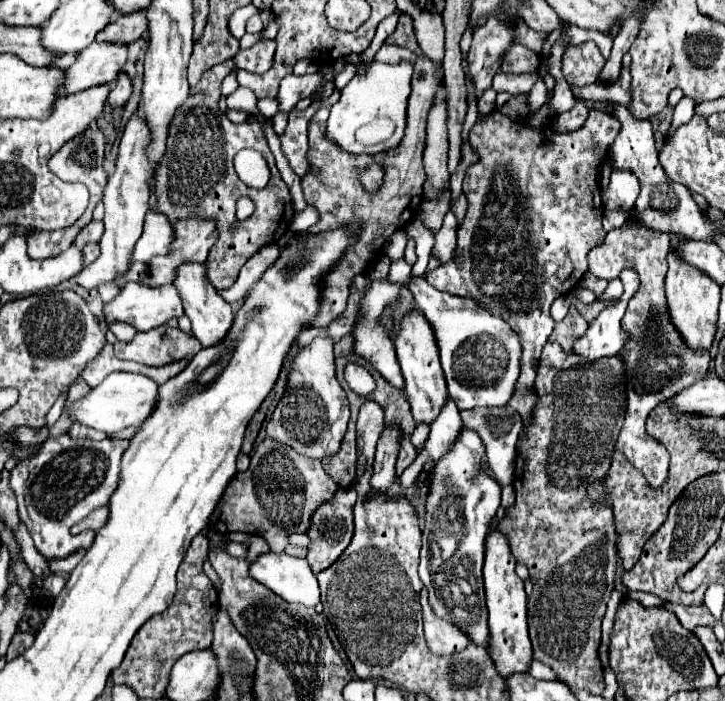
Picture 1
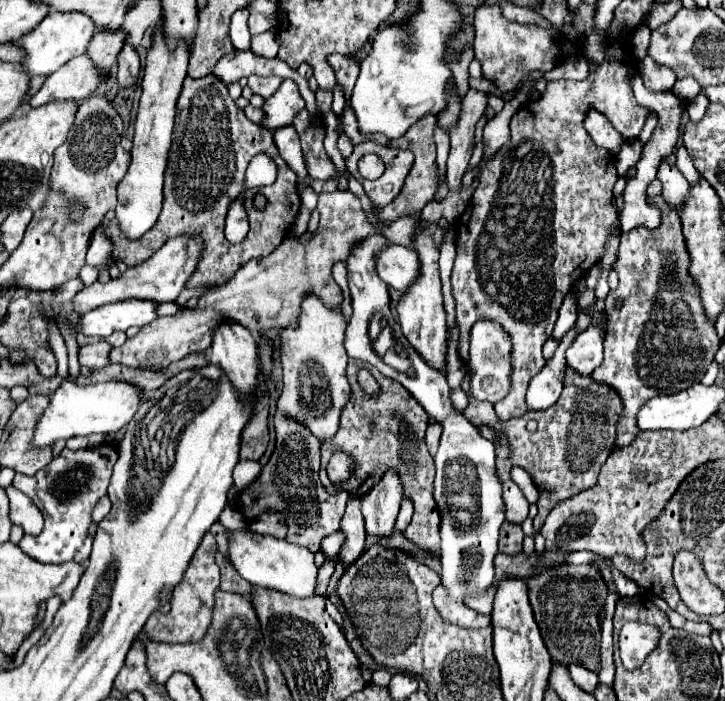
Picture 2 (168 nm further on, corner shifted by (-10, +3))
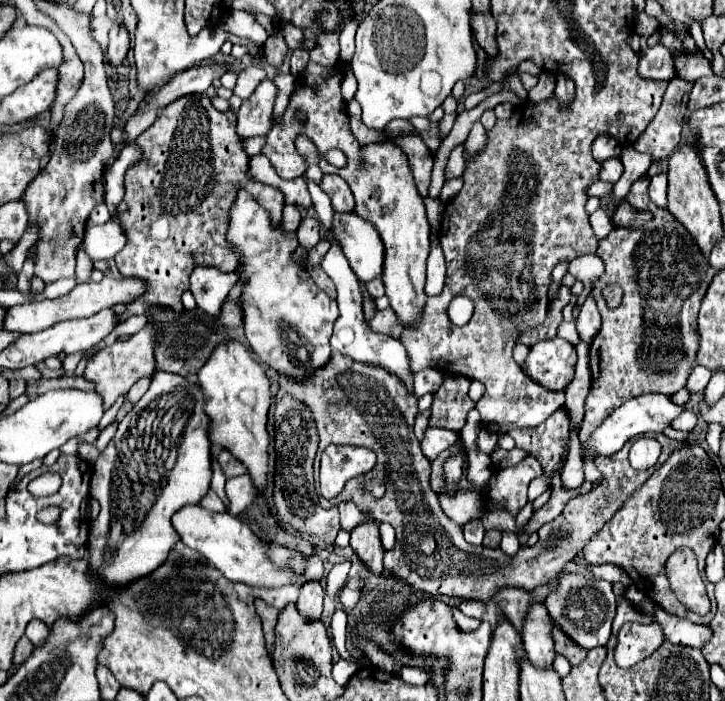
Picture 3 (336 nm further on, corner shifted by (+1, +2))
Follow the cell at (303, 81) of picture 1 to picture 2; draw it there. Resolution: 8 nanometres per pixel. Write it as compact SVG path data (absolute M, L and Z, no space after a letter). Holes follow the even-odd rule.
M284 80L280 84L280 88L264 100L262 112L262 126L268 130L276 130L282 126L292 124L294 116L304 108L304 98L300 96L296 84L292 84L292 80Z

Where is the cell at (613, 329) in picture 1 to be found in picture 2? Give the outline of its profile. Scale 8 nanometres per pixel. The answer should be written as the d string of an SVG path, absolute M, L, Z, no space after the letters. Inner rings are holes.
M590 326L588 330L580 332L572 346L566 350L566 366L578 372L580 376L588 376L594 368L602 364L602 350L604 350L604 332Z

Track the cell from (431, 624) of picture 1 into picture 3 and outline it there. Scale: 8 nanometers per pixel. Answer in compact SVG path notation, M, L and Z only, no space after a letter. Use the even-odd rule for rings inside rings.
M453 607L453 617L455 617L455 623L457 623L457 627L459 627L461 631L475 631L475 629L479 627L479 623L481 623L481 621L477 621L477 619L471 619L471 617L463 615L457 607Z

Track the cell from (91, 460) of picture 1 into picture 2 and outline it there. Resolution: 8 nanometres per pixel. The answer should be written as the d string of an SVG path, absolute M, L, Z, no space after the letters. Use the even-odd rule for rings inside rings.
M106 444L76 452L64 448L56 460L52 460L34 476L36 478L34 502L44 514L44 530L38 536L24 536L18 542L24 554L42 564L62 564L68 560L86 564L96 534L92 508L96 506L100 496L106 496L116 456L118 456L116 448Z

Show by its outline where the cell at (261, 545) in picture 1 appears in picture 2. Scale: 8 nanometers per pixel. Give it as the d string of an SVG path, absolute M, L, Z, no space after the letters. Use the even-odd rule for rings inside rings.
M228 504L228 506L224 508L224 512L220 514L218 522L220 522L220 524L224 524L226 528L230 528L230 530L246 528L246 524L244 524L244 520L242 520L242 514L240 514L236 508L232 508L230 504Z

